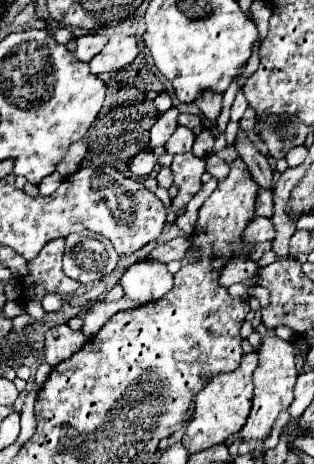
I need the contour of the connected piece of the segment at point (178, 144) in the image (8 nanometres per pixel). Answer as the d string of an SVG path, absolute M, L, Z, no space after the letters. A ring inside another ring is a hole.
M178 126L176 132L170 136L170 140L166 142L166 152L168 154L184 154L184 152L190 152L192 150L192 144L194 144L196 136L190 128L184 128L184 126Z

